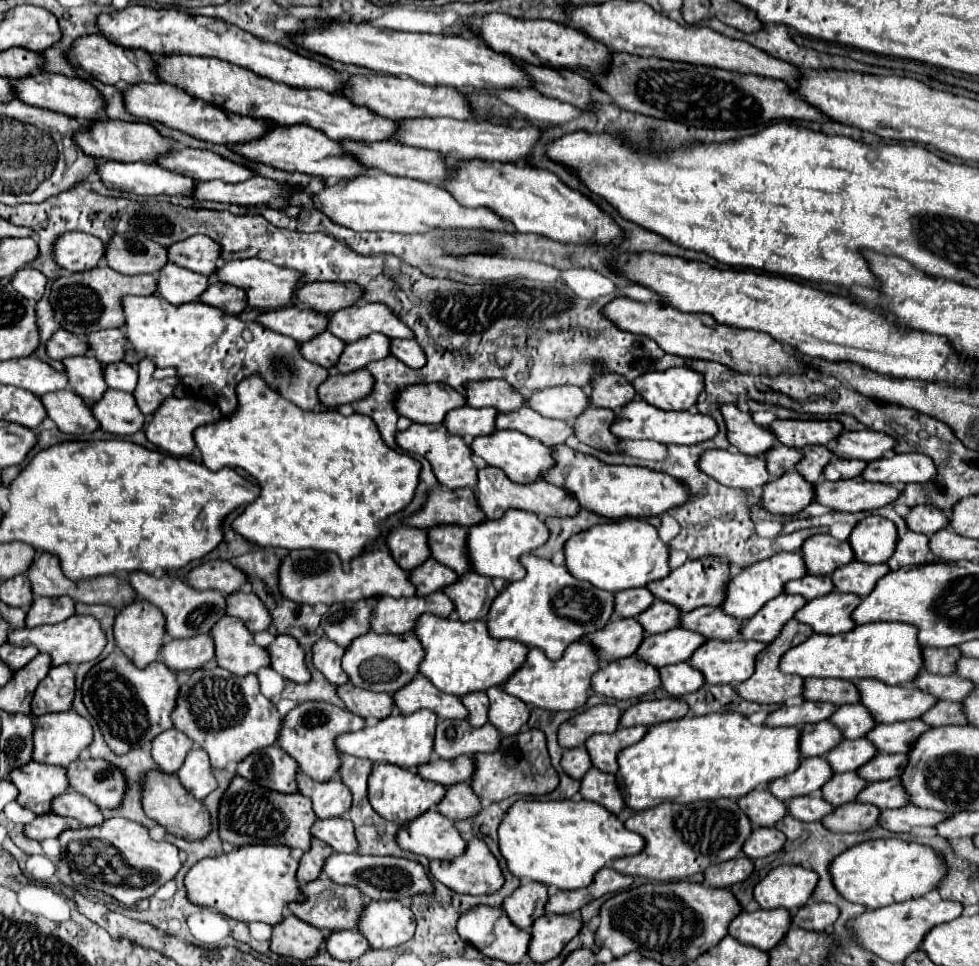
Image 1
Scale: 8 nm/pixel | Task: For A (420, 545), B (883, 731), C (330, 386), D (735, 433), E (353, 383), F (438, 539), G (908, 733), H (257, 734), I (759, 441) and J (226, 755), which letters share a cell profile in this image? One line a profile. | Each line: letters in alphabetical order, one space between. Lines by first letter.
A
B G
C E
D I
F
H J

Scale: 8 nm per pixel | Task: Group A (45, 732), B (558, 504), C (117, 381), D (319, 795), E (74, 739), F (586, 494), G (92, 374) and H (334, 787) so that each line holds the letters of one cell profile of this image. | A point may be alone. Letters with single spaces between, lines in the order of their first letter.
A E
B
C
D H
F
G

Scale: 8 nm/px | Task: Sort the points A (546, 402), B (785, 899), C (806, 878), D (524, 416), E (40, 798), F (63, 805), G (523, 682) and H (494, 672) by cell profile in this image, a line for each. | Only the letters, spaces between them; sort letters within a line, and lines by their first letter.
A
B C
D
E
F
G
H

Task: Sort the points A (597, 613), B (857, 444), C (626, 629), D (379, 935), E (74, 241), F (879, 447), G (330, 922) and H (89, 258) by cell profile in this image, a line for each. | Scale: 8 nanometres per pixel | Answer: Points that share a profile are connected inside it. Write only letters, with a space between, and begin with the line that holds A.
A
B F
C
D
E H
G

